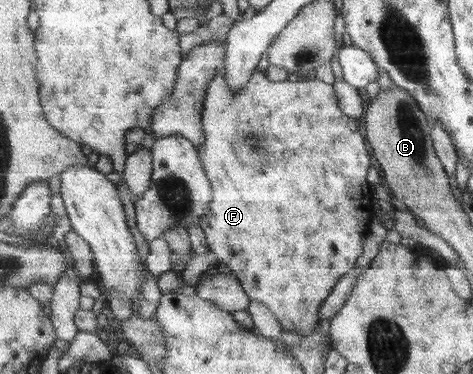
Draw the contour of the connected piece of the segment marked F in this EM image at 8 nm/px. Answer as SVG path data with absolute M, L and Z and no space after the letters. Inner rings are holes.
M257 67L247 86L238 91L230 87L224 69L223 73L217 73L207 89L204 104L203 123L207 140L205 140L205 146L198 152L211 182L214 199L210 204L210 212L204 214L199 223L205 231L209 249L219 259L222 270L236 275L252 300L258 300L272 310L282 324L283 330L298 332L300 335L311 334L316 329L321 320L320 308L323 303L326 302L339 279L356 268L359 258L363 256L363 238L369 232L369 224L374 216L373 202L371 202L373 188L368 182L371 154L369 154L365 136L359 132L358 120L347 117L346 113L342 112L338 100L338 92L334 84L323 82L315 77L304 77L297 81L272 82L265 72Z

